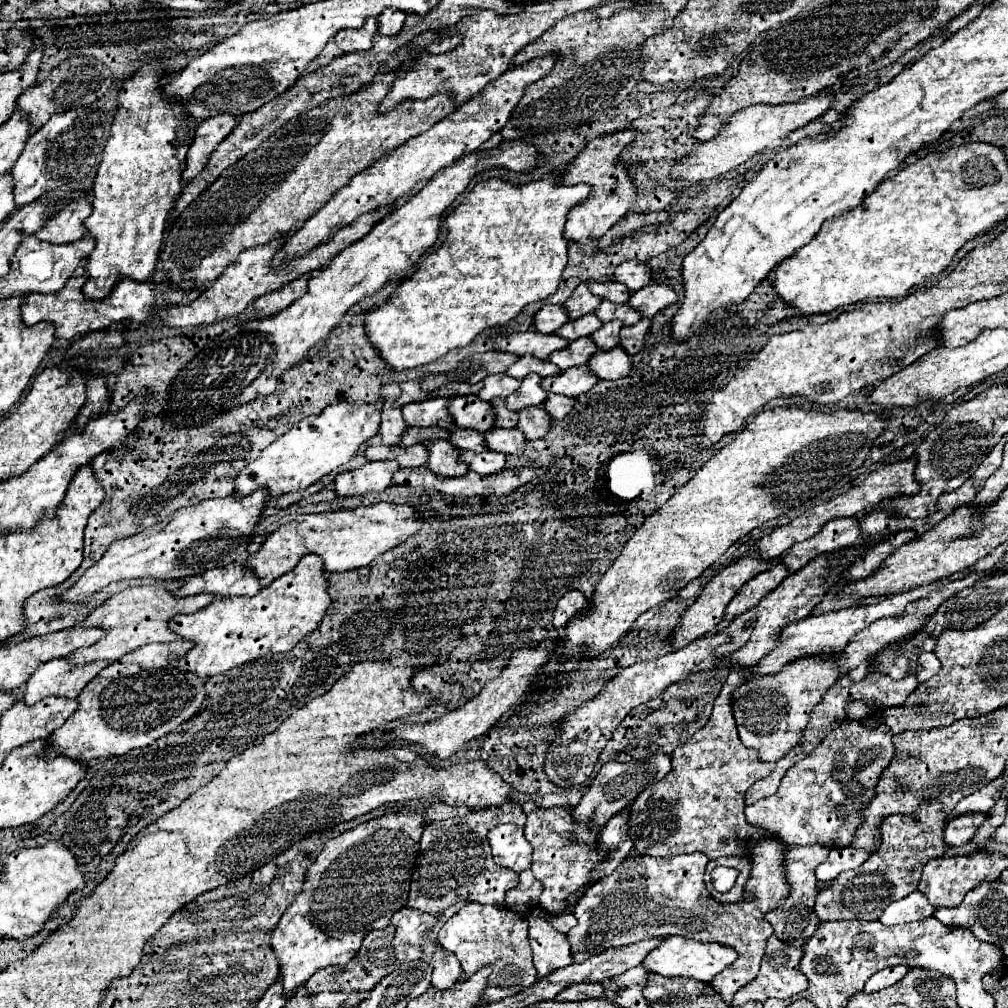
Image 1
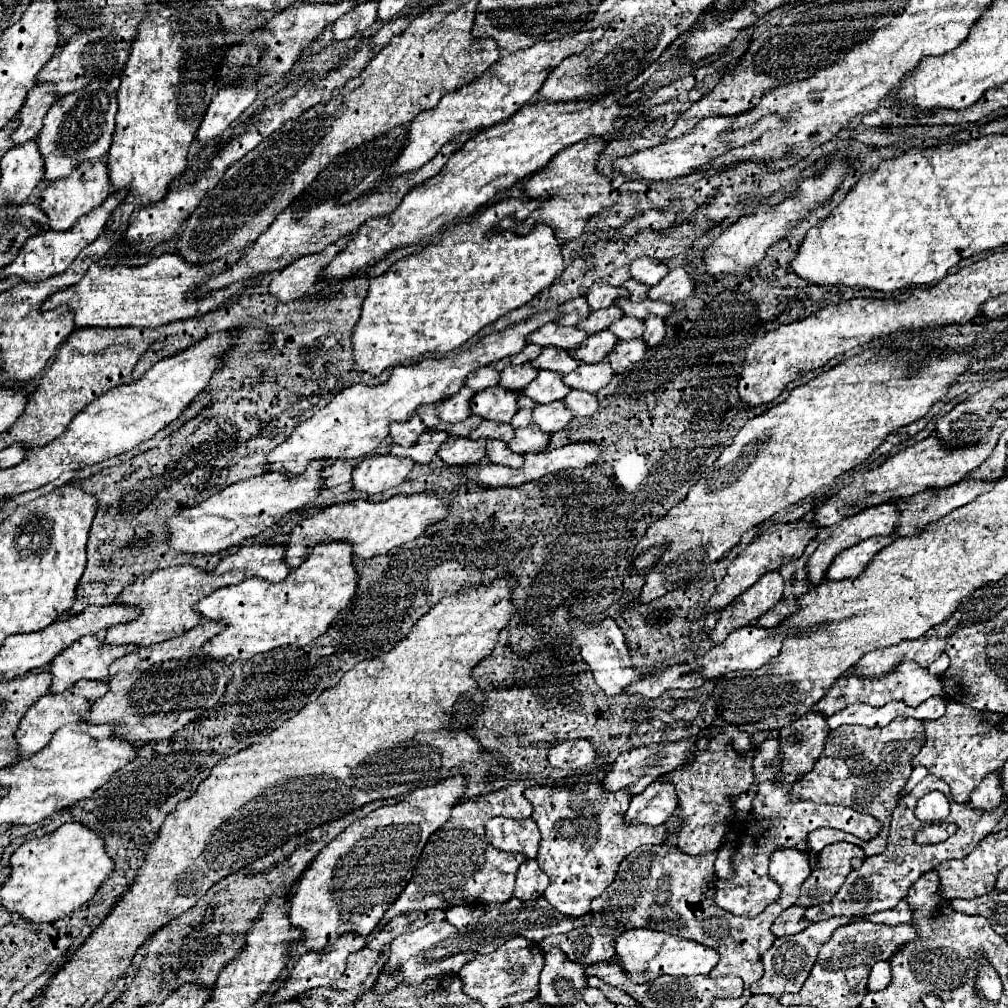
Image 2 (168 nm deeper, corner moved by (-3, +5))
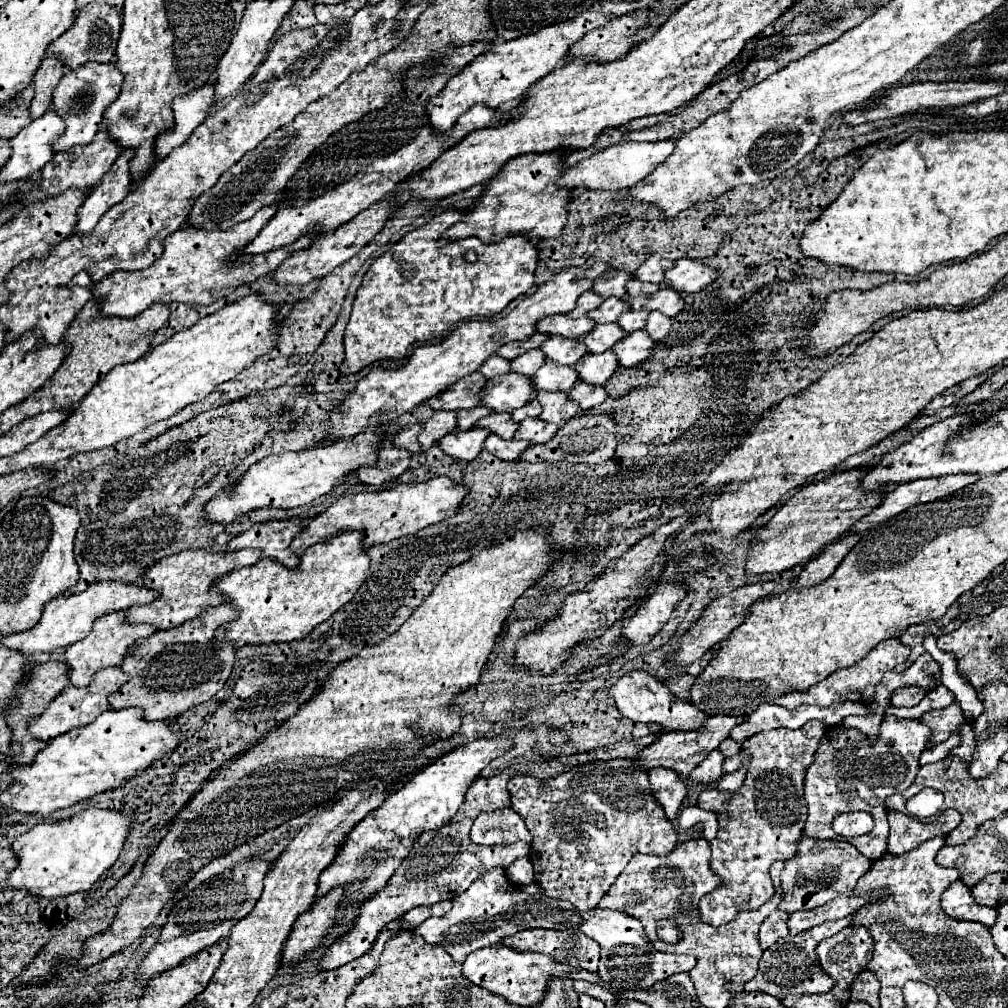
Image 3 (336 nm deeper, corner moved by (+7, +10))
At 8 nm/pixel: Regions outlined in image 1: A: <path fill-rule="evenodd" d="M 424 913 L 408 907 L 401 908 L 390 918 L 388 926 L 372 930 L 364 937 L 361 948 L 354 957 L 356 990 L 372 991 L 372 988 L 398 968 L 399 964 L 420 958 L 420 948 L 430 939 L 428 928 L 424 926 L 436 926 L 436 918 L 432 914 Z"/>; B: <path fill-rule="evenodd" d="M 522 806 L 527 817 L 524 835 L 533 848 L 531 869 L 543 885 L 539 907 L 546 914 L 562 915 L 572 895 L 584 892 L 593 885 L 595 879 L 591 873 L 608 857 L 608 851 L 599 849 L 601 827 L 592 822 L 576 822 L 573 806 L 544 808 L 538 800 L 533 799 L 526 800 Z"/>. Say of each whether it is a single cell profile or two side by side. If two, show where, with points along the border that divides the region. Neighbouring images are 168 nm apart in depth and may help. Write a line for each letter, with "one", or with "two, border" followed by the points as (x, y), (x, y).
A: one
B: one

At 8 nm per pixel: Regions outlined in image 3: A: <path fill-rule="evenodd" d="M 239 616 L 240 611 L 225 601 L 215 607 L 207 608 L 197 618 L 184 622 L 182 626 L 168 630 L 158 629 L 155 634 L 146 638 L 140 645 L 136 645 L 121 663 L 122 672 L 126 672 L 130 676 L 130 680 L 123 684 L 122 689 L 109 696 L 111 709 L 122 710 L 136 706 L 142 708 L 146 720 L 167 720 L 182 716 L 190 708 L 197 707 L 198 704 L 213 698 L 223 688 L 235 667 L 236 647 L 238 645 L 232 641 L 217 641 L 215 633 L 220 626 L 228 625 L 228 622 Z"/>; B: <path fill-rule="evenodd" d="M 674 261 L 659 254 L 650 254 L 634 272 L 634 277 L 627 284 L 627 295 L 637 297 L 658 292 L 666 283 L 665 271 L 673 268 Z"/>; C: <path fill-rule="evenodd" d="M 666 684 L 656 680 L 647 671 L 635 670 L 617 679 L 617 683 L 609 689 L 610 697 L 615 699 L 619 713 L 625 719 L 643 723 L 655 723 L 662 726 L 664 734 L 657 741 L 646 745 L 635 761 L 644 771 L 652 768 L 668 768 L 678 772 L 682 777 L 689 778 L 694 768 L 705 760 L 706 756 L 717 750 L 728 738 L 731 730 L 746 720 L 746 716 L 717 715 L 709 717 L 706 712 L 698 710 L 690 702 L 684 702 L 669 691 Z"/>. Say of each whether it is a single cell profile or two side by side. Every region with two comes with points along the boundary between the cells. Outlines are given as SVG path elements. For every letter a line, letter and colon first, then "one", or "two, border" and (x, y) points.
A: one
B: two, border (633, 277), (647, 281), (661, 285)
C: two, border (710, 717), (705, 722), (705, 725), (700, 728), (665, 730)

